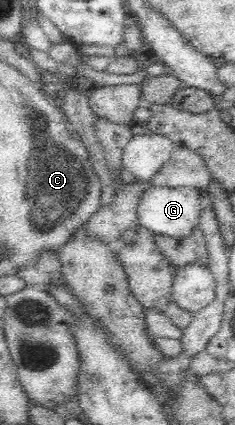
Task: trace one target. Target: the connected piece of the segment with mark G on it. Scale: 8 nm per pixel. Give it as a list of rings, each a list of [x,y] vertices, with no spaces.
[[[148,186],[140,202],[136,206],[137,225],[153,232],[154,235],[168,236],[169,238],[180,239],[189,236],[192,230],[197,227],[198,216],[206,203],[204,190],[194,187],[181,186],[168,188],[167,186]]]

